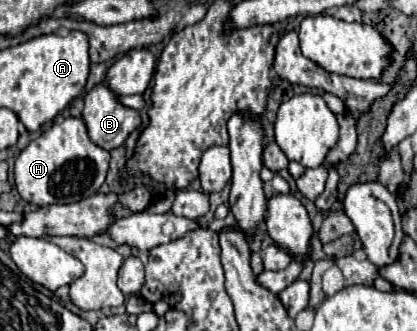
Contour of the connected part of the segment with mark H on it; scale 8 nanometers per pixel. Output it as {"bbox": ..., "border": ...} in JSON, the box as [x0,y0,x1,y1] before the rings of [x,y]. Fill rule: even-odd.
{"bbox":[16,118,110,204],"border":[[[64,118],[44,130],[16,158],[16,190],[28,204],[72,204],[98,192],[106,180],[108,162],[110,154],[88,138],[82,118]]]}

